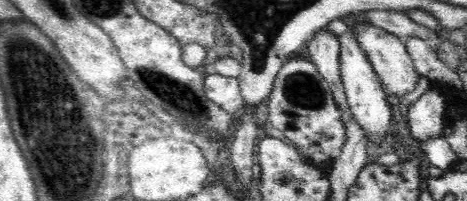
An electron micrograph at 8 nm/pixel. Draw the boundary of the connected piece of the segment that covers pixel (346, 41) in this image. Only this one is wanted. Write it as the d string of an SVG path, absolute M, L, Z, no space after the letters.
M352 31L349 34L342 34L339 39L341 78L344 90L346 90L348 106L352 110L352 116L364 128L370 143L377 143L378 147L384 140L385 134L388 133L394 108L388 103L386 93L384 93L382 88L383 85L380 83L380 78L376 71L374 71L372 64L370 64L368 56L364 55L364 50L360 48L357 38Z

